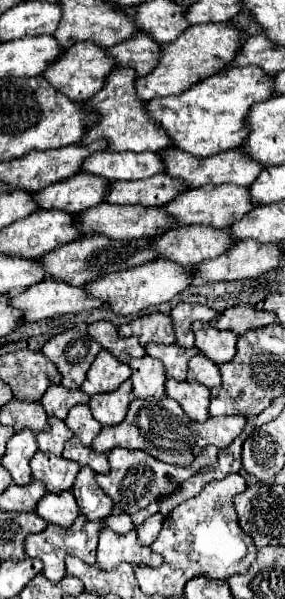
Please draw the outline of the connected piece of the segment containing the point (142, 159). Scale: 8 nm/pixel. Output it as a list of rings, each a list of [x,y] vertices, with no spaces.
[[[158,151],[150,153],[94,153],[84,165],[82,173],[92,173],[110,181],[118,179],[146,179],[162,173],[162,157]]]

